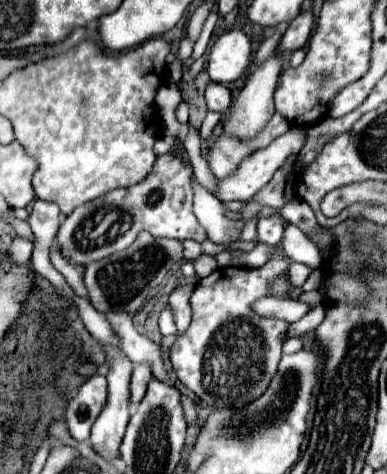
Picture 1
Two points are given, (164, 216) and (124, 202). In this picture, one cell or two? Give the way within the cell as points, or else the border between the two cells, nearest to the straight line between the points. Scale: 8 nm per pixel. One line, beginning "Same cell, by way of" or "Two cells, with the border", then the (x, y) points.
Same cell, by way of (157, 212)

